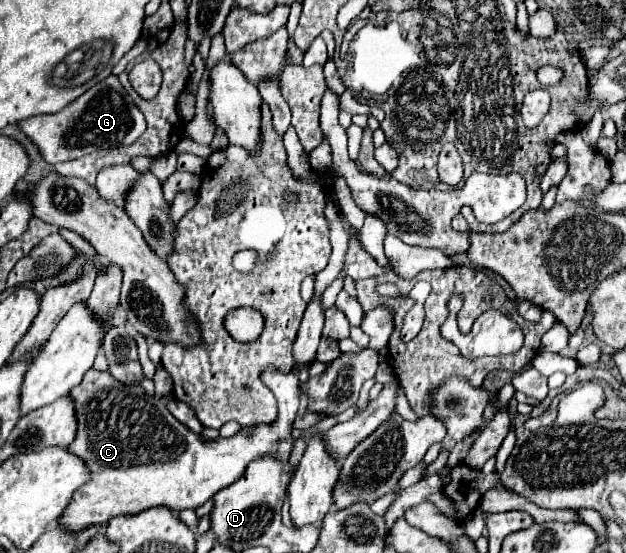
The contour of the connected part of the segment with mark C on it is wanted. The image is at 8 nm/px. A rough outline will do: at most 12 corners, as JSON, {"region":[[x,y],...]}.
{"region":[[269,366],[272,425],[214,441],[140,385],[86,371],[68,447],[90,467],[58,523],[196,509],[286,459],[300,381]]}

